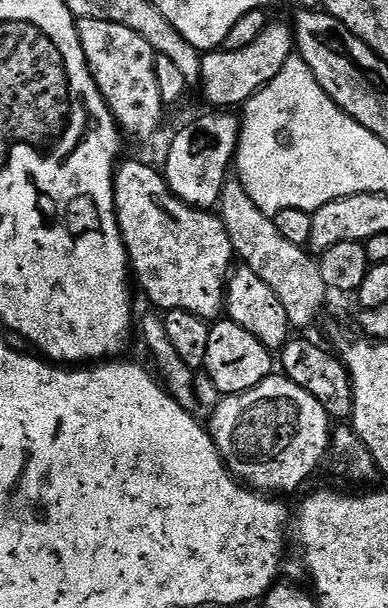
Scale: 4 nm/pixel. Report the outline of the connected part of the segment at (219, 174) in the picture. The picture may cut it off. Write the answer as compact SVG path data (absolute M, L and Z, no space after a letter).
M211 113L215 115L203 115L200 119L192 121L188 127L183 127L171 139L171 148L167 151L167 171L165 178L169 189L182 203L188 203L190 207L211 209L220 202L223 194L223 184L228 182L227 166L232 166L239 150L239 128L241 119L235 113Z

